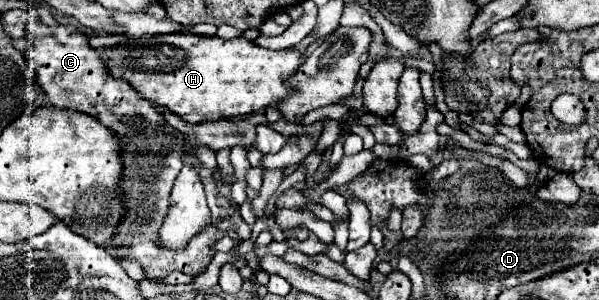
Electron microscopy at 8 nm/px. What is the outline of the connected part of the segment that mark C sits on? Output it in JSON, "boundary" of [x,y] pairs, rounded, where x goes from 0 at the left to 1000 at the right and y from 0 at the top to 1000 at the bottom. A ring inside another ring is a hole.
{"boundary":[[[52,73],[45,100],[52,160],[40,170],[40,187],[58,207],[62,273],[75,300],[82,340],[92,360],[129,367],[162,393],[199,460],[199,527],[205,547],[199,593],[205,727],[195,747],[192,787],[179,813],[182,840],[195,867],[232,873],[245,933],[259,947],[269,947],[269,933],[289,900],[316,920],[339,913],[359,847],[356,813],[379,787],[376,767],[366,767],[359,747],[346,747],[316,800],[306,833],[279,833],[265,813],[265,753],[275,740],[282,707],[289,600],[306,553],[306,487],[312,473],[309,447],[282,420],[262,360],[232,320],[222,287],[215,287],[215,273],[185,260],[172,200],[162,187],[159,160],[149,153],[145,120],[132,93],[119,80],[82,93],[72,73]]]}

